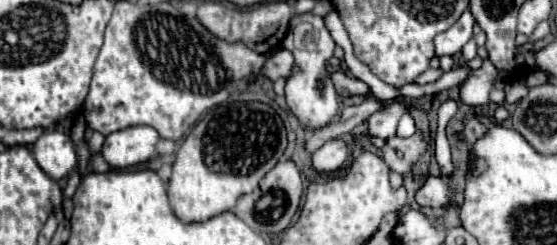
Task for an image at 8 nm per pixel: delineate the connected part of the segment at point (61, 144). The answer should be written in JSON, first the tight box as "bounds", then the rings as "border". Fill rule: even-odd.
{"bounds":[31,130,75,180],"border":[[[45,130],[31,146],[41,170],[53,180],[61,180],[75,168],[75,146],[69,134],[59,130]]]}

